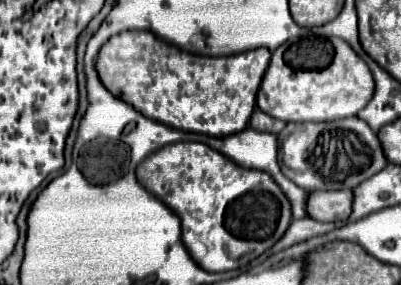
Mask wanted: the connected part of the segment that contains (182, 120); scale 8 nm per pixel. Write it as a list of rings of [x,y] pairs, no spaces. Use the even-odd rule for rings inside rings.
[[[123,31],[101,47],[95,69],[113,97],[129,103],[147,119],[181,131],[225,137],[247,127],[269,57],[269,49],[231,57],[203,57],[181,51],[149,31]]]

